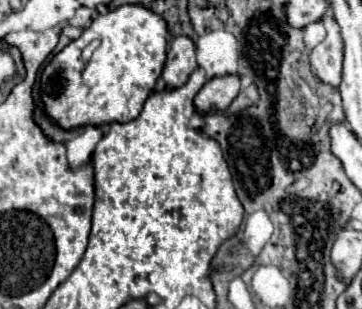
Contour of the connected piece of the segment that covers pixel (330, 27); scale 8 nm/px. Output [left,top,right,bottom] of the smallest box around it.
[310,17,344,87]

